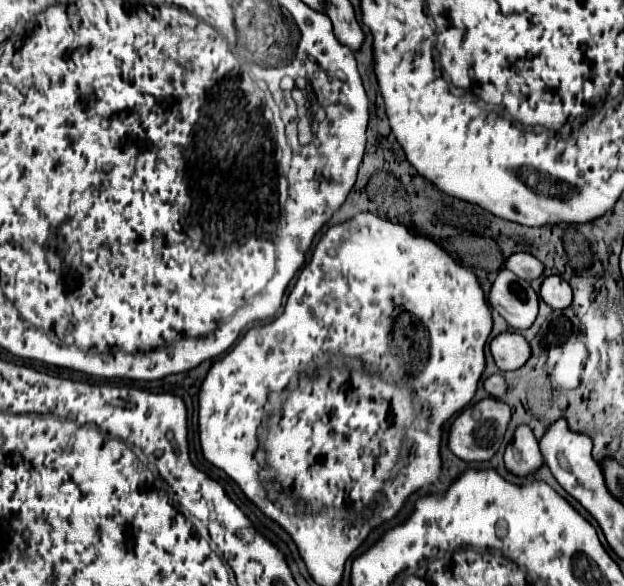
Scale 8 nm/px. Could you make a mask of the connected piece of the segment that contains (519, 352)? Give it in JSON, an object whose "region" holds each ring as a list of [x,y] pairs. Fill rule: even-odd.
{"region":[[[500,333],[490,341],[492,357],[502,371],[514,371],[526,363],[530,357],[528,341],[518,333]]]}

